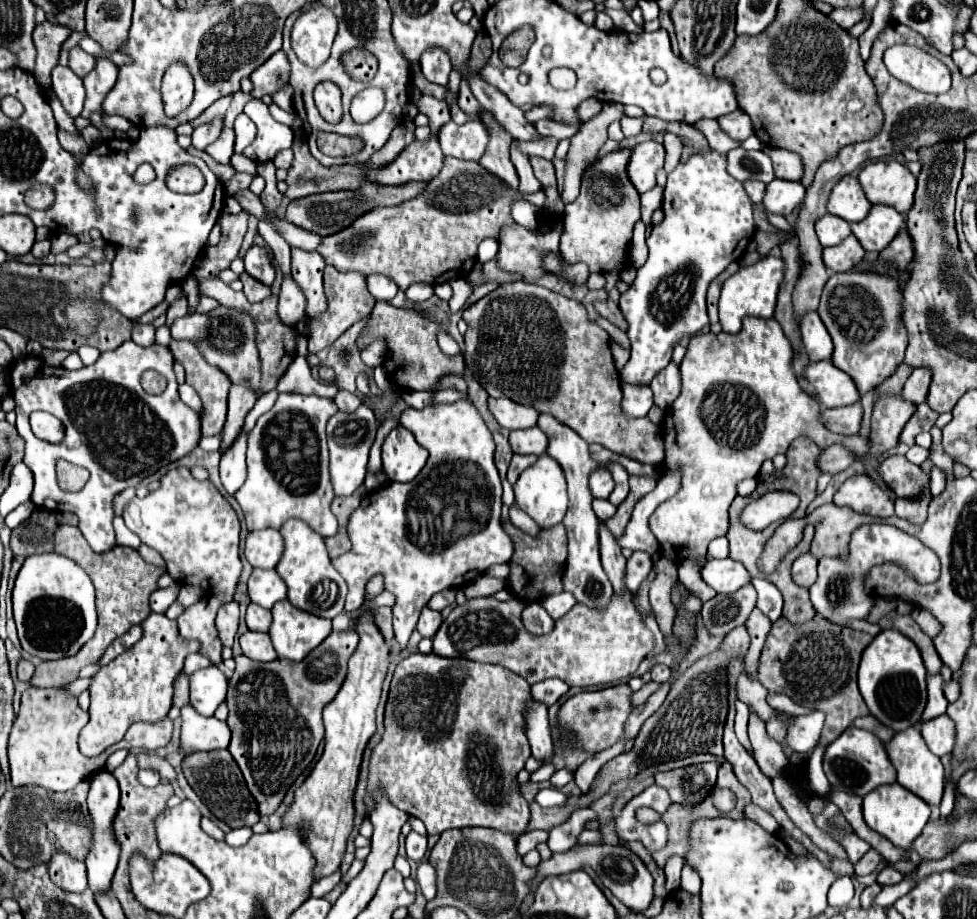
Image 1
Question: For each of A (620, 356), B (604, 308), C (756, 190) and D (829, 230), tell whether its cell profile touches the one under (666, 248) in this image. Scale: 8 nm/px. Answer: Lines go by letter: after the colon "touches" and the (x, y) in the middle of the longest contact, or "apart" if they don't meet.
A: touches (625, 362)
B: touches (623, 317)
C: touches (746, 193)
D: apart

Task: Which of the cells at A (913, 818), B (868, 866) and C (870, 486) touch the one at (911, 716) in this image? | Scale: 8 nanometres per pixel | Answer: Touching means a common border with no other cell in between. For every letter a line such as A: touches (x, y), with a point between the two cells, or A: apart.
A: apart
B: apart
C: apart

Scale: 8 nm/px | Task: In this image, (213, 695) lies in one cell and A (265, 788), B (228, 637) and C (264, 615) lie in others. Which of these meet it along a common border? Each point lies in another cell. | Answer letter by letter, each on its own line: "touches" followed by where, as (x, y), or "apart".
A: touches (226, 691)
B: apart
C: apart

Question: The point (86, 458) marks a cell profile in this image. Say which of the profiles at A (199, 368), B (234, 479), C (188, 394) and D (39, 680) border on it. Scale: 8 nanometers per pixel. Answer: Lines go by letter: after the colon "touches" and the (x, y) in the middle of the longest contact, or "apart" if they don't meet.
A: touches (172, 353)
B: apart
C: touches (187, 404)
D: touches (89, 544)

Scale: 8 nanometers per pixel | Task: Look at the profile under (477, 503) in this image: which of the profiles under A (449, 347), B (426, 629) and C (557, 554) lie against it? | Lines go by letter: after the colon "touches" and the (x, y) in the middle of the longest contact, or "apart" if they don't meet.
A: apart
B: touches (419, 616)
C: touches (511, 539)

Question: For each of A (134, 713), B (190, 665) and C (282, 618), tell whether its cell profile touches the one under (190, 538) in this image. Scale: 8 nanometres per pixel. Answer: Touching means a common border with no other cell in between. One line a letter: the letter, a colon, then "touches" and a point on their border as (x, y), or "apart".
A: touches (185, 638)
B: touches (205, 656)
C: apart

